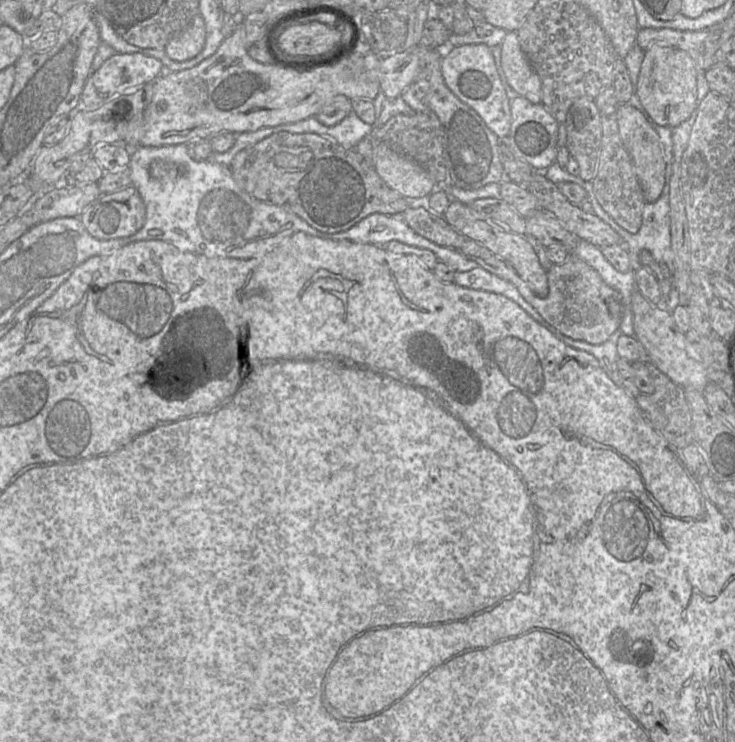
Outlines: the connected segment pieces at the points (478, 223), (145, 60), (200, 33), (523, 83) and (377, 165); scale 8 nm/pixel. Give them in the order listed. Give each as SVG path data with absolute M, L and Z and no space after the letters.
M457 200L450 202L443 217L458 232L485 246L501 260L511 265L538 297L545 298L547 296L549 291L547 272L542 268L533 246L526 239L526 235L503 230L485 221L475 215L468 206Z
M115 53L88 77L80 97L80 111L96 110L115 96L134 92L144 84L151 83L163 68L158 59L141 53Z
M200 14L192 19L190 25L172 38L164 48L167 56L175 61L184 61L198 54L205 42L206 28Z
M507 32L501 43L501 66L508 84L534 104L542 101L541 80L522 51L516 32Z
M386 144L372 147L372 165L390 188L406 198L428 197L434 190L432 178L422 167Z

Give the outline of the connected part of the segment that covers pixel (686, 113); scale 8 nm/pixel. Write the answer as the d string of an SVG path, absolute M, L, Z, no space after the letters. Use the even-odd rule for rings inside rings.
M652 45L644 52L635 92L656 124L674 128L687 120L695 109L696 81L697 69L687 52L669 46Z

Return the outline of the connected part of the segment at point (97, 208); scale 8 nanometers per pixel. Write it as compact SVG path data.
M133 185L100 195L79 216L88 233L110 240L135 234L146 219L143 200Z

